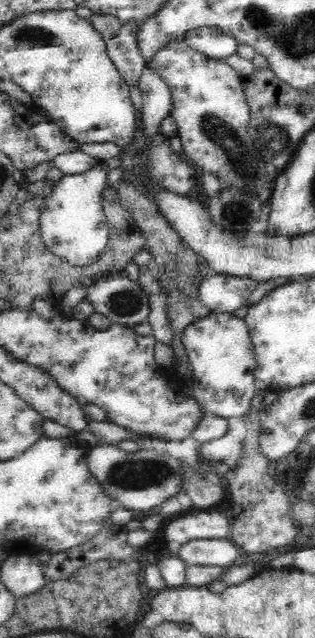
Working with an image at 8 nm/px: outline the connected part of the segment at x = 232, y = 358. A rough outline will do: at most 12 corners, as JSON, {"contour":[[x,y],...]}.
{"contour":[[212,312],[181,343],[204,412],[247,415],[257,386],[245,320]]}

